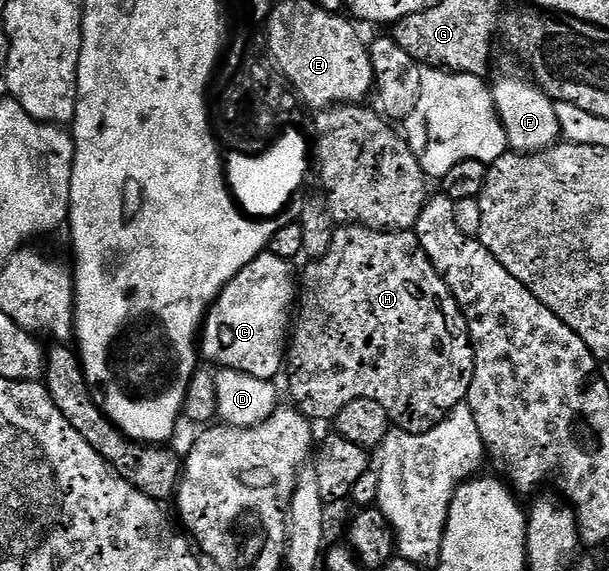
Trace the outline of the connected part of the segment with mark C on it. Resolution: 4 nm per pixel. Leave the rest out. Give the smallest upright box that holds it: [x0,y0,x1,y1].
[198,253,298,379]

